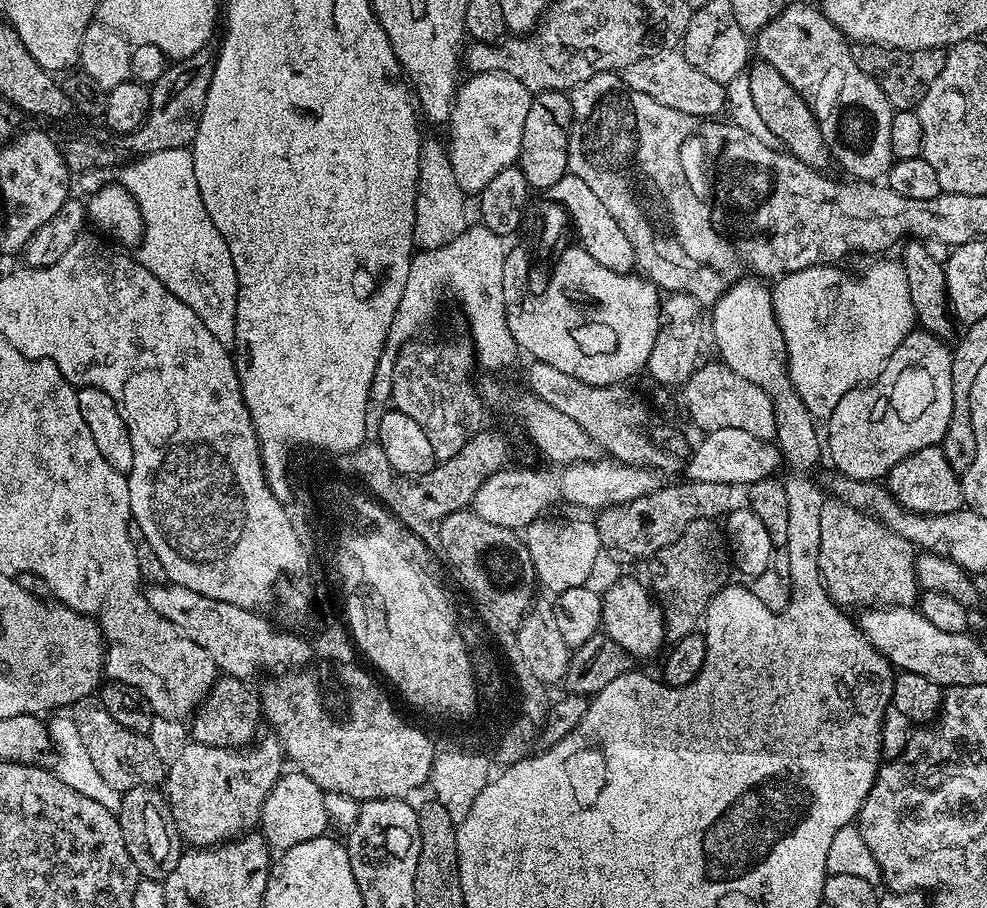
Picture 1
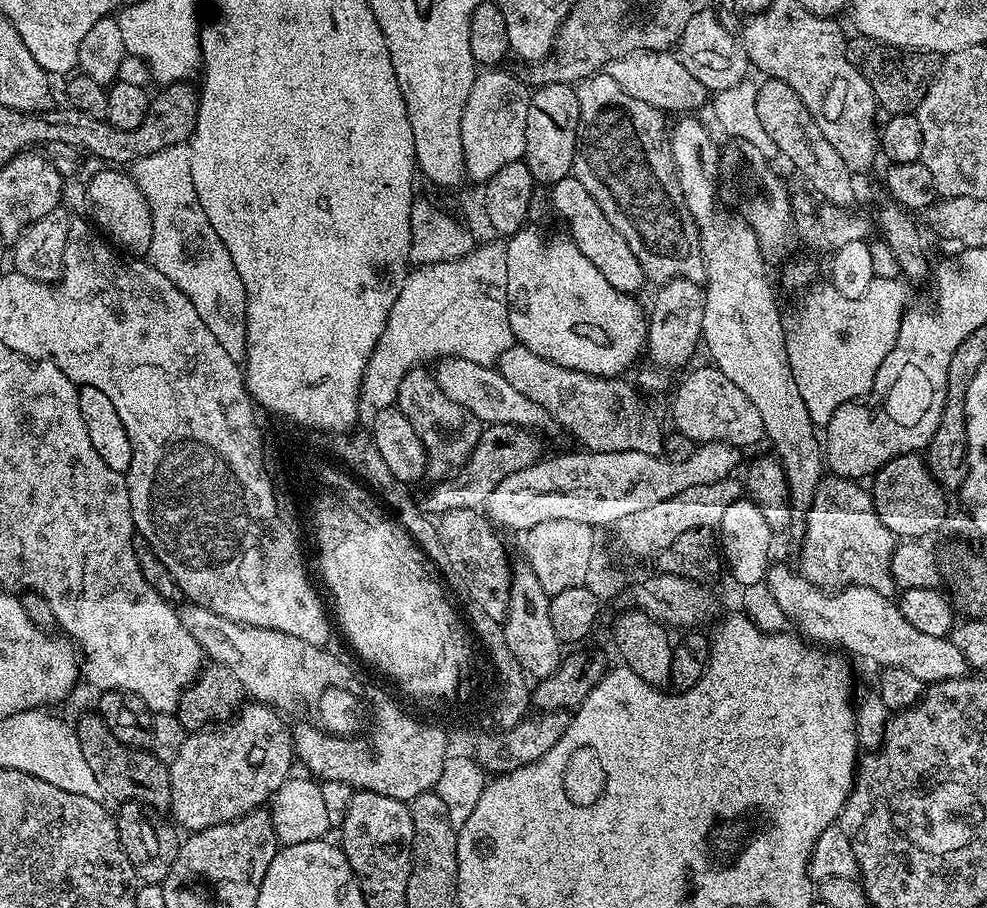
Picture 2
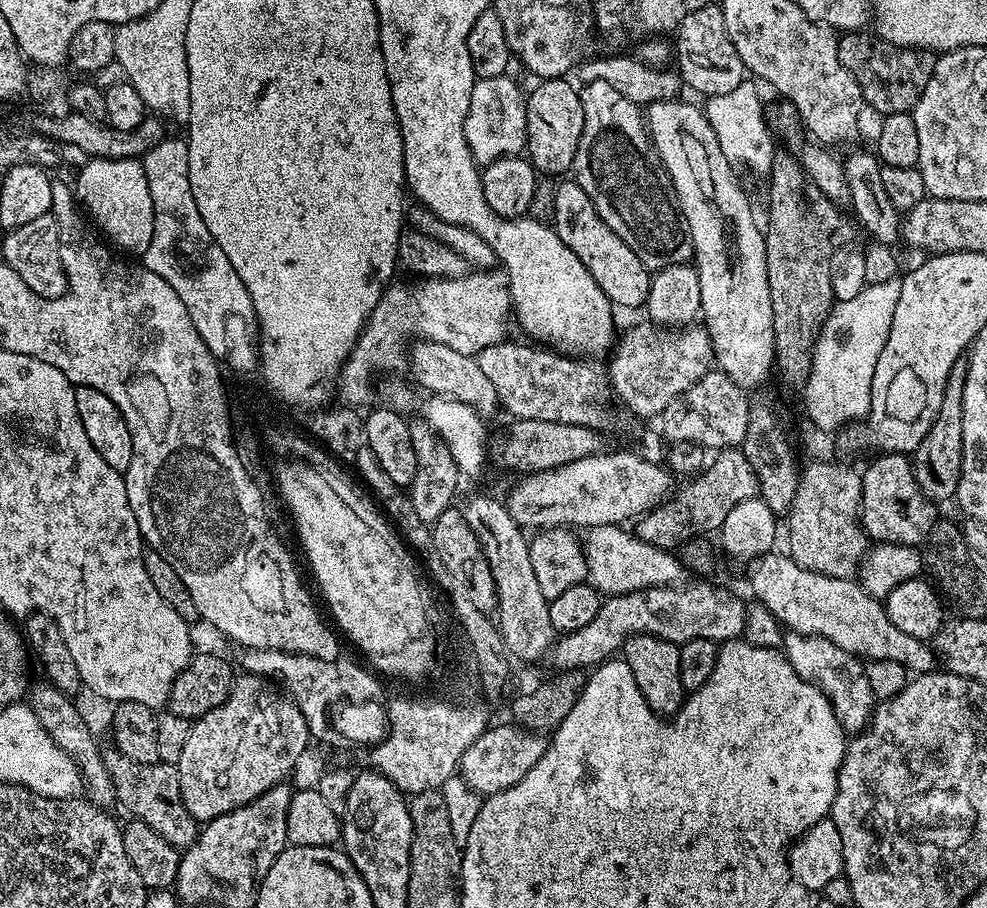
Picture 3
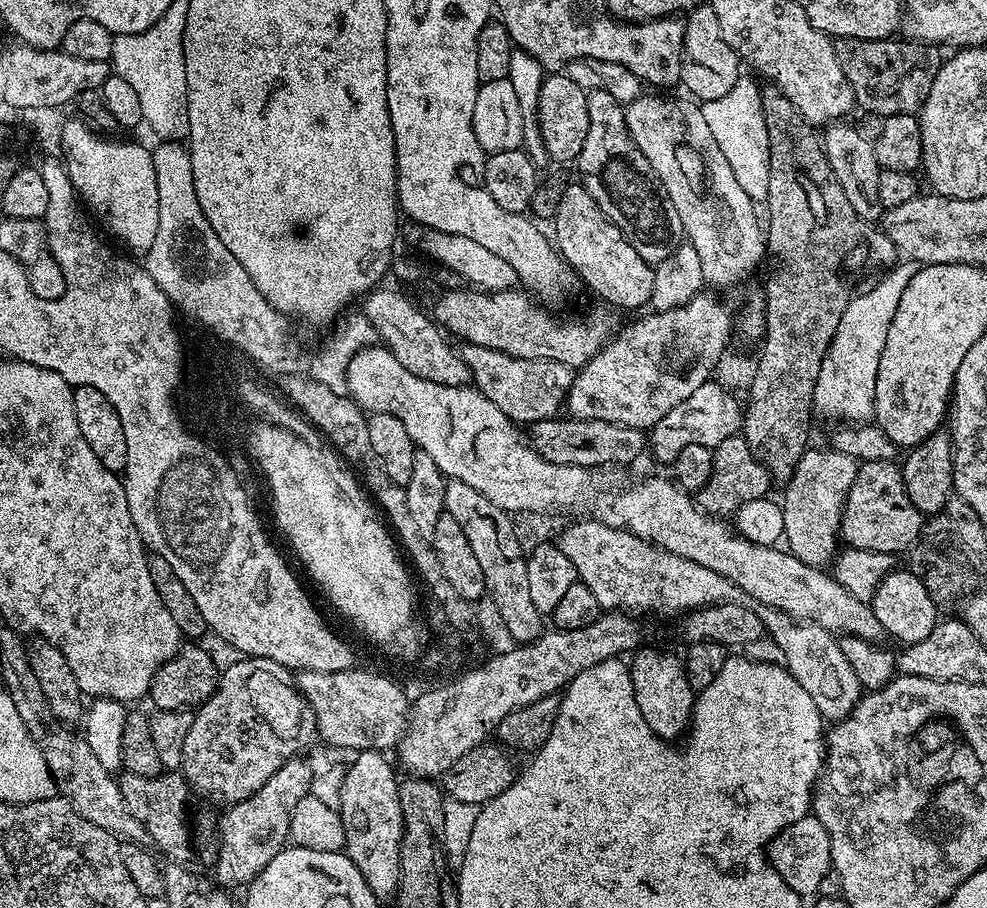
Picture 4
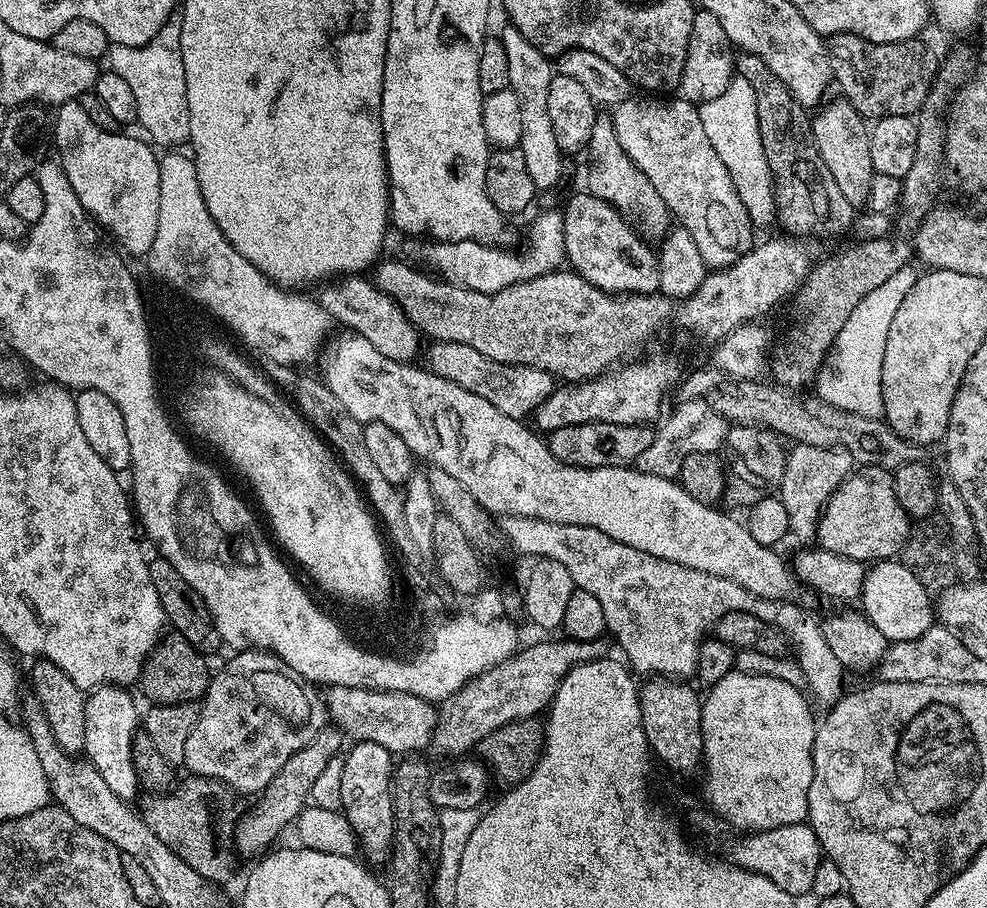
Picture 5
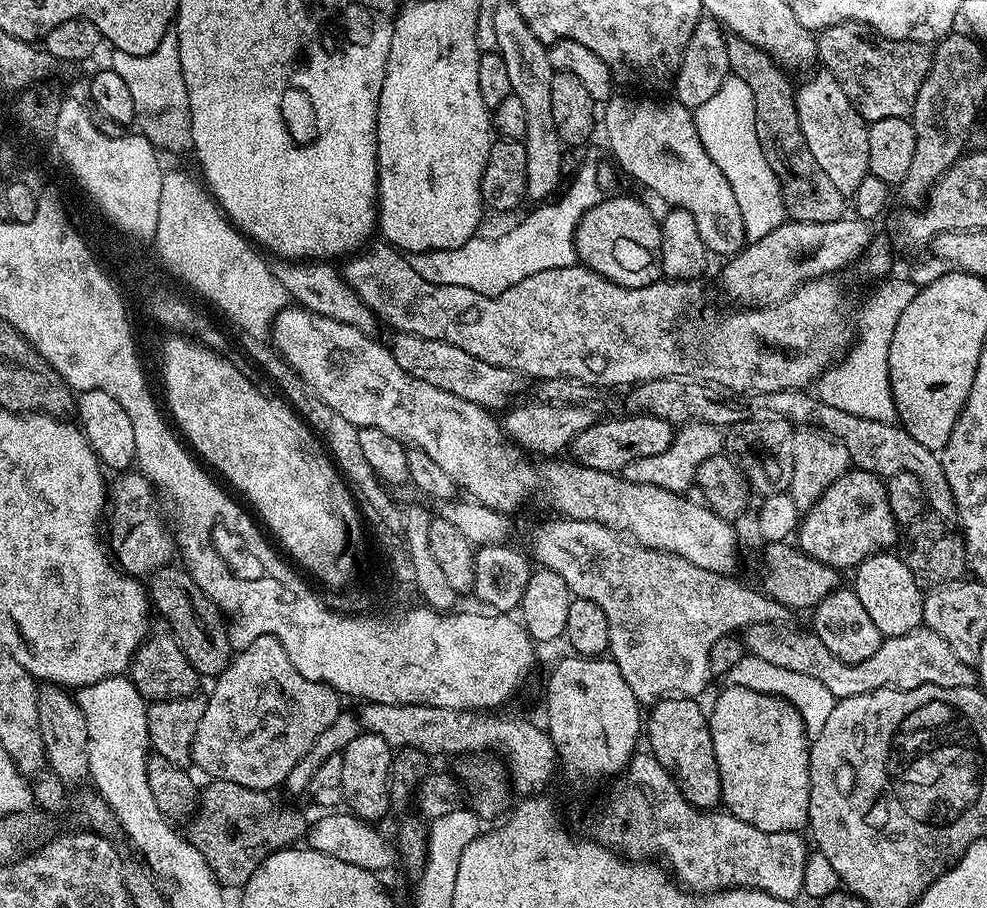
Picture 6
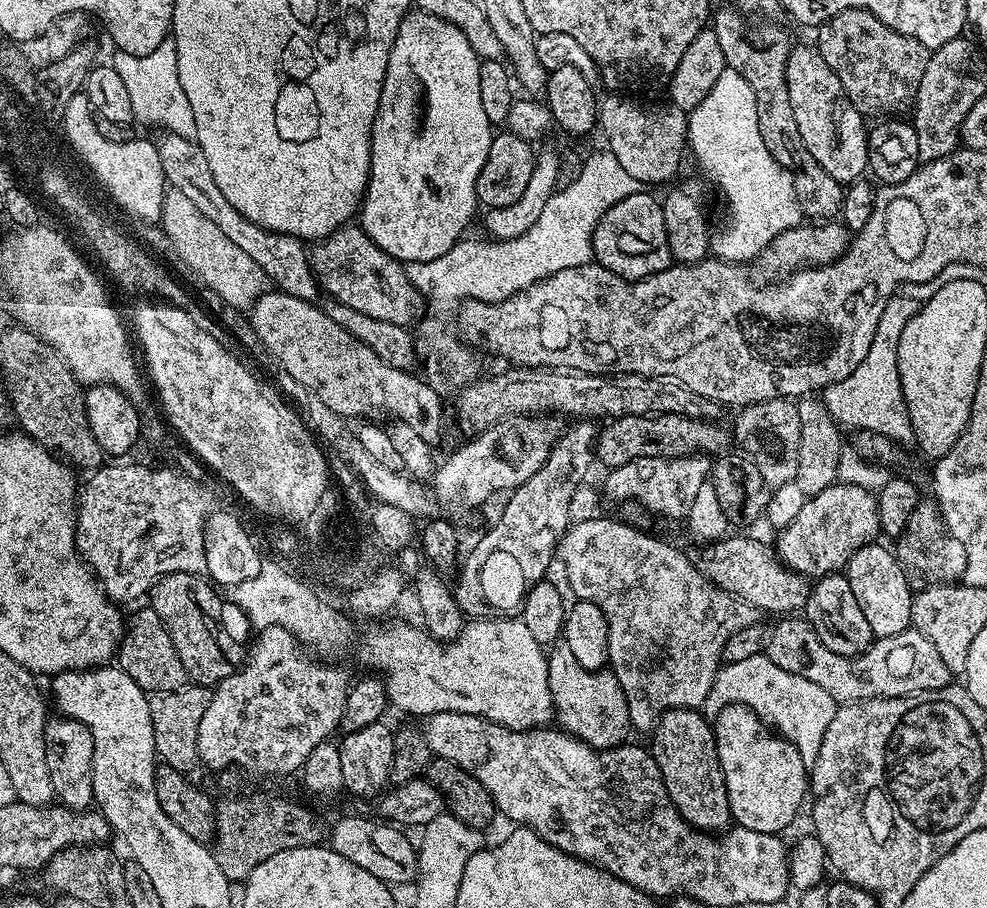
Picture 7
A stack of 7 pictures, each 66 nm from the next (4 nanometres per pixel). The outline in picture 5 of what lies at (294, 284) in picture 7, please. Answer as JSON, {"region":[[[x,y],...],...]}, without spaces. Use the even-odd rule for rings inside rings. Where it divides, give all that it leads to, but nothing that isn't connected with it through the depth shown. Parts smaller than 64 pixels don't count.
{"region":[[[355,276],[342,278],[323,285],[319,289],[317,303],[326,310],[337,325],[341,324],[351,333],[359,334],[378,350],[378,354],[386,354],[386,358],[394,358],[401,362],[415,361],[415,356],[421,355],[420,340],[422,333],[406,318],[406,314],[393,300],[375,283],[365,277]]]}

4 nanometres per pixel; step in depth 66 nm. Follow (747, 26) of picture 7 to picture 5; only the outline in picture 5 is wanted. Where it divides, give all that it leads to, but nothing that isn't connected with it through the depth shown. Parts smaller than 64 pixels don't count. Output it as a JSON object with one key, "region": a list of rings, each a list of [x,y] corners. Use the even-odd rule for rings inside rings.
{"region":[[[740,52],[734,60],[735,75],[746,78],[754,90],[754,103],[758,106],[758,134],[762,138],[762,150],[766,150],[766,162],[770,166],[774,198],[776,199],[776,220],[785,233],[793,237],[836,236],[853,227],[858,215],[857,209],[838,190],[818,146],[814,146],[812,121],[809,109],[802,107],[790,94],[786,82],[749,52]]]}

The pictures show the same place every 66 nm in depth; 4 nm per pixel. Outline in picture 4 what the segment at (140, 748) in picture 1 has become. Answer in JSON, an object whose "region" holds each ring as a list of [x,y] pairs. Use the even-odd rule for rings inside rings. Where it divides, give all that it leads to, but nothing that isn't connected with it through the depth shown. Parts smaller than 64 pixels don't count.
{"region":[[[176,770],[161,771],[153,780],[124,772],[118,783],[126,810],[142,822],[147,839],[156,843],[157,853],[165,852],[172,862],[192,862],[196,856],[196,828],[188,817],[188,781]]]}

